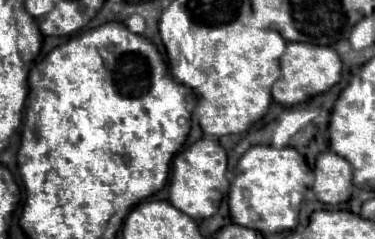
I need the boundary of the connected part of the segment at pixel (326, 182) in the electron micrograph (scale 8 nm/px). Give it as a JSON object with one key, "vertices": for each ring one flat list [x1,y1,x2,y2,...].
{"vertices":[[324,151,316,157,312,191,322,203,338,205,352,195,352,167,334,151]]}

